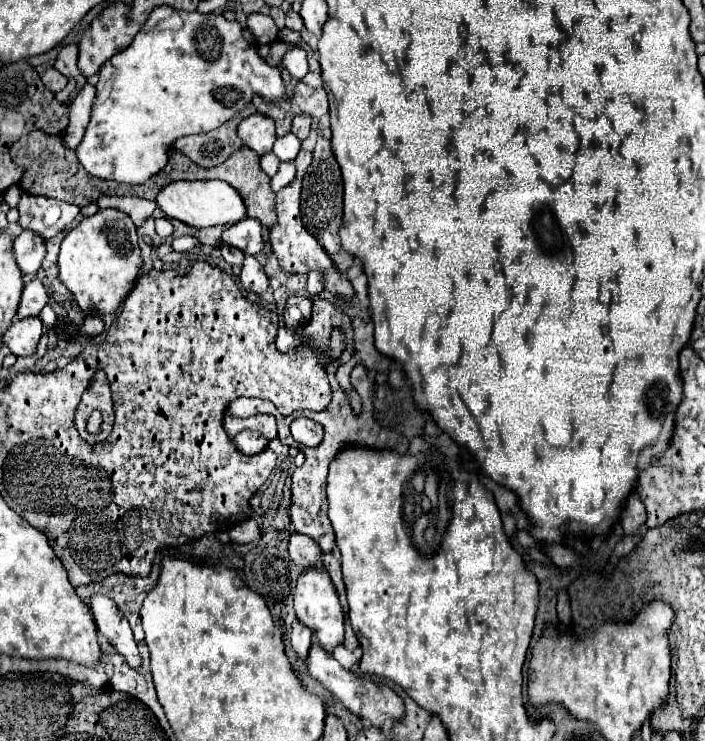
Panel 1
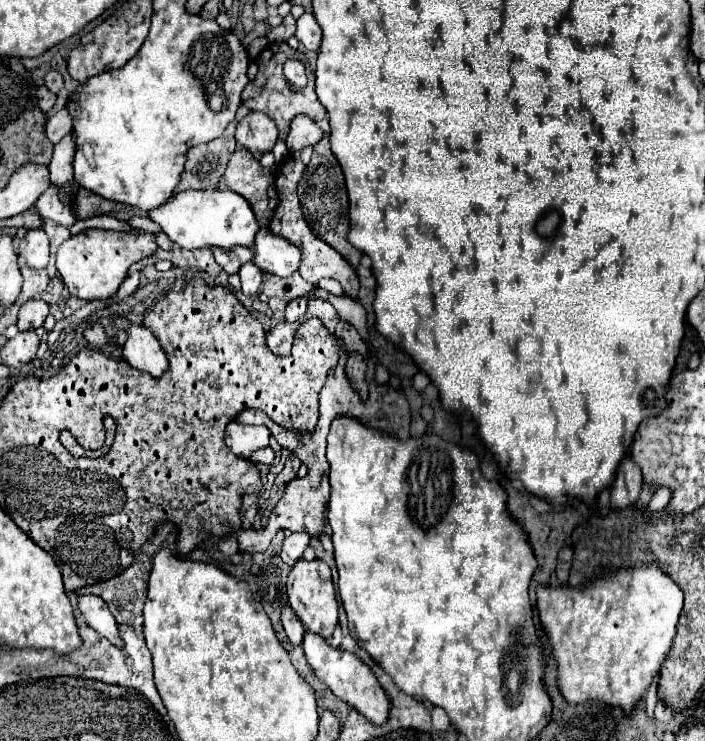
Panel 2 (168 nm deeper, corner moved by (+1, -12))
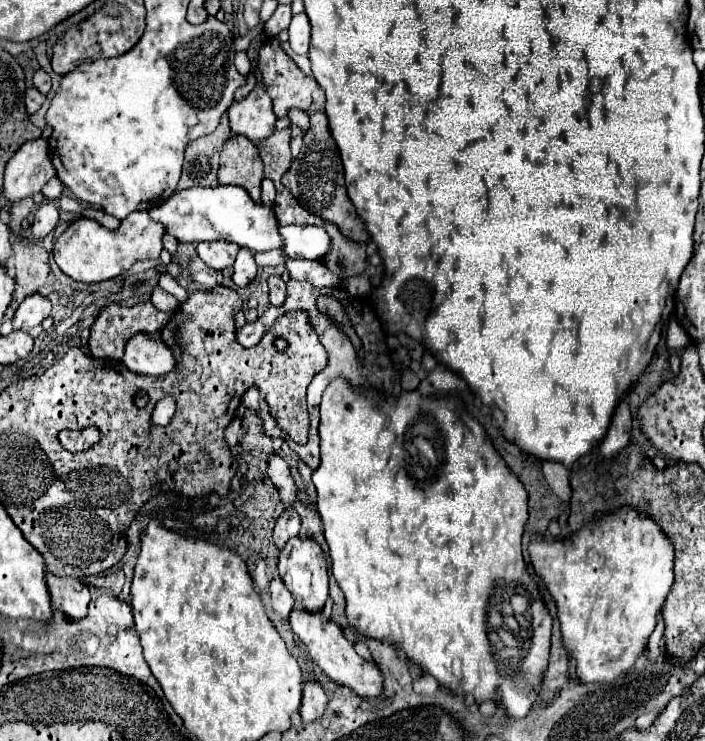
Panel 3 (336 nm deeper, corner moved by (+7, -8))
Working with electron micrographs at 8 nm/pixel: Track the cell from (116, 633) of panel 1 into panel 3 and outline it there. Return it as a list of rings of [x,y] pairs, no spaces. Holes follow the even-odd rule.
[[[46,570],[46,586],[52,598],[52,606],[66,612],[72,618],[82,618],[88,612],[90,592],[78,578],[58,578]]]

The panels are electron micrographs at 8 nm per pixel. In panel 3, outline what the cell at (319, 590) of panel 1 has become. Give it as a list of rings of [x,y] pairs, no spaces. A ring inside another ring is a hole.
[[[296,536],[280,550],[278,570],[280,570],[280,576],[286,584],[286,588],[294,594],[296,606],[300,610],[308,610],[308,612],[322,610],[322,606],[328,598],[328,562],[324,558],[322,548],[310,536],[306,536],[306,538]]]

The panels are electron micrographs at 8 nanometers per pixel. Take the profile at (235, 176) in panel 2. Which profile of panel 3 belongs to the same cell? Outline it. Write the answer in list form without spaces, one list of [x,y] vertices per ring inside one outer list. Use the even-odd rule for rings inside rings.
[[[230,136],[220,152],[220,184],[242,186],[256,204],[260,204],[260,182],[264,178],[264,166],[258,156],[258,148],[246,140],[246,136]]]

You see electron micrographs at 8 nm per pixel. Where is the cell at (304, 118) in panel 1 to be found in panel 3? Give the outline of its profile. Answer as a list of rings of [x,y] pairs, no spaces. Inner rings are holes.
[[[290,108],[288,116],[290,116],[292,124],[300,126],[300,128],[302,128],[302,132],[306,132],[306,128],[308,128],[308,114],[306,114],[306,112],[302,112],[300,108]]]

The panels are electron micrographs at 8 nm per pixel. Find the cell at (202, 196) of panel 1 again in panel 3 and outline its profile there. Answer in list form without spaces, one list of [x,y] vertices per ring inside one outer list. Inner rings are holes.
[[[216,186],[216,188],[190,188],[180,190],[168,198],[162,206],[150,210],[150,216],[166,226],[166,232],[172,234],[178,242],[204,242],[204,240],[226,240],[238,246],[246,246],[252,252],[266,252],[282,248],[282,236],[278,232],[278,220],[274,210],[256,204],[250,194],[240,186]]]

